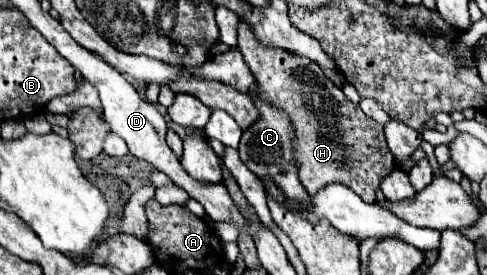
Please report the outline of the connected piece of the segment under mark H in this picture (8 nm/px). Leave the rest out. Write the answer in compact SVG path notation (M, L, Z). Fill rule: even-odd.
M246 21L238 23L238 49L262 87L264 97L290 115L298 137L296 157L300 181L306 191L316 195L330 183L342 183L354 189L362 201L374 203L382 179L396 167L382 125L366 117L360 105L352 103L334 81L324 79L322 69L312 59L288 49L262 45Z

